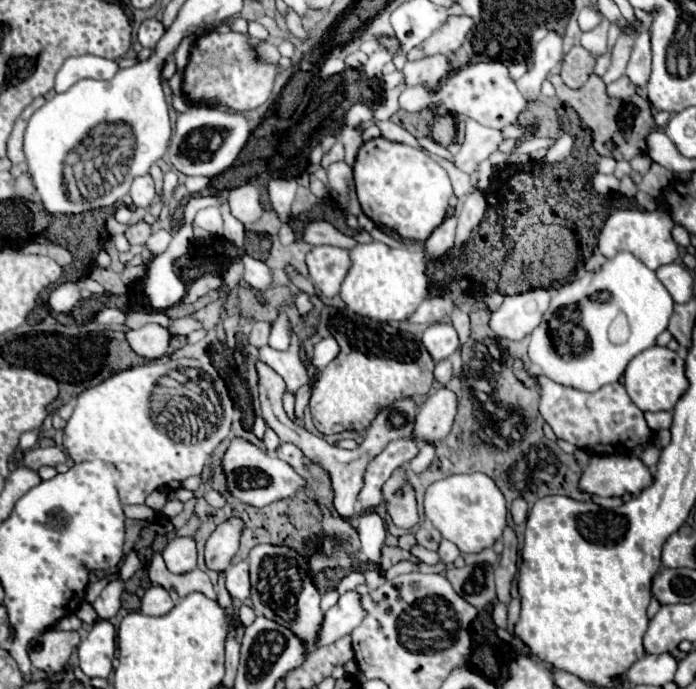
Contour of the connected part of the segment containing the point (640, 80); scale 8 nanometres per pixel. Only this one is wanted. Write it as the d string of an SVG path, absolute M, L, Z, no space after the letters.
M640 33L636 39L636 45L632 49L632 57L628 61L628 67L626 67L626 77L636 87L644 87L650 77L650 67L652 67L652 53L650 53L648 33Z

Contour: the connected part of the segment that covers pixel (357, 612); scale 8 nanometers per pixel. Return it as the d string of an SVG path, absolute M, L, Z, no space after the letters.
M346 591L344 595L340 595L338 603L326 611L318 645L328 645L344 635L350 635L362 623L364 617L366 611L360 603L360 593Z

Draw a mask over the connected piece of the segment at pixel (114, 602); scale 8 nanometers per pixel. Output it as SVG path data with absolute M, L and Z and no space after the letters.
M120 579L110 581L106 585L102 595L92 603L92 607L96 609L100 619L110 619L110 617L116 615L116 611L120 609L120 595L122 595L122 591L124 591L124 581L120 581Z

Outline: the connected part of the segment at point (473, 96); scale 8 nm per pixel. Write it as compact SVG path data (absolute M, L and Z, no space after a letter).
M482 61L476 65L460 67L450 77L446 77L446 81L442 81L440 85L436 85L432 89L424 89L424 87L406 89L400 93L398 103L400 103L400 109L410 111L410 113L416 113L424 107L436 105L438 107L436 111L440 111L442 115L444 113L464 115L464 117L470 117L470 119L478 121L480 125L492 127L492 129L516 125L518 113L526 107L524 95L518 91L516 83L510 79L508 69L498 61Z

